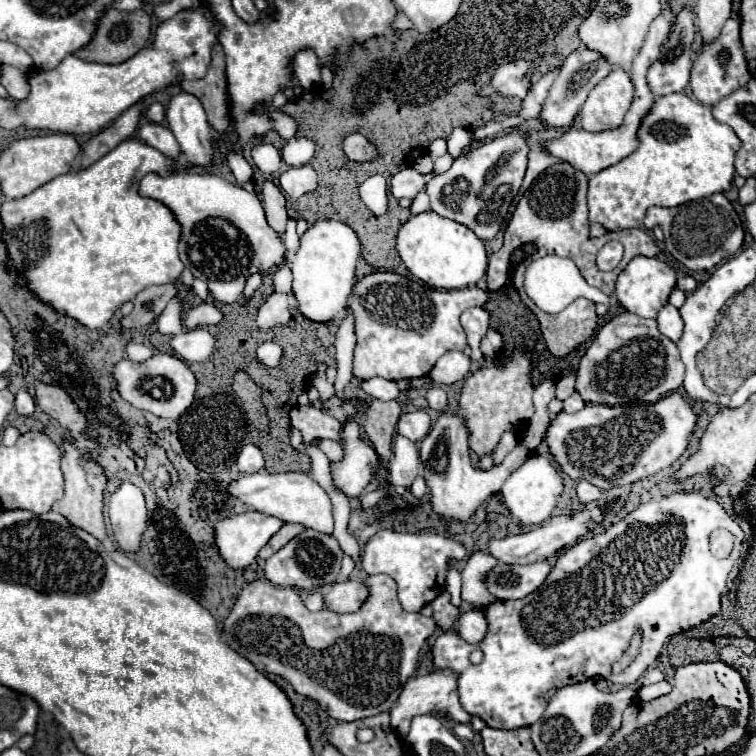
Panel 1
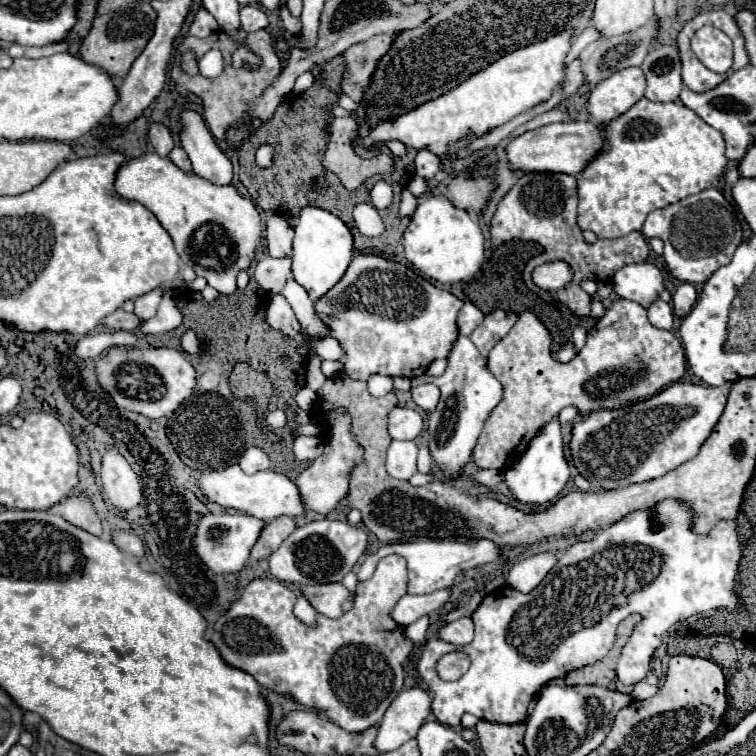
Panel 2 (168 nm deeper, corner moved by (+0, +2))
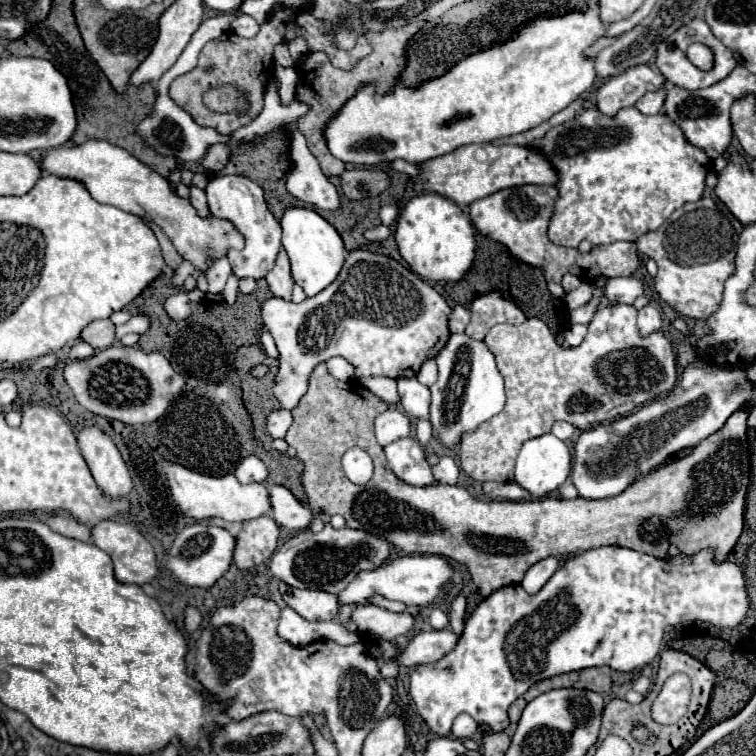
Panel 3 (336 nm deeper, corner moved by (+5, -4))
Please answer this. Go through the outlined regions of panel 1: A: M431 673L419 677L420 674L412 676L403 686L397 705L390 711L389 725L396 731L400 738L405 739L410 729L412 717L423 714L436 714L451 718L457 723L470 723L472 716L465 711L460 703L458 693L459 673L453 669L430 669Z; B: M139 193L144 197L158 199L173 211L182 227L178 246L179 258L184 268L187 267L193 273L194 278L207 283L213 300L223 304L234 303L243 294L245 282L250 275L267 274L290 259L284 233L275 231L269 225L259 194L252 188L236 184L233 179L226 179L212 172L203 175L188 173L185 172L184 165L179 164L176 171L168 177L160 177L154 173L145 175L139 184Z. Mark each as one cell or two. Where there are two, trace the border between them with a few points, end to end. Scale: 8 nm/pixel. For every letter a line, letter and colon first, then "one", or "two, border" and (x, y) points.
A: one
B: one

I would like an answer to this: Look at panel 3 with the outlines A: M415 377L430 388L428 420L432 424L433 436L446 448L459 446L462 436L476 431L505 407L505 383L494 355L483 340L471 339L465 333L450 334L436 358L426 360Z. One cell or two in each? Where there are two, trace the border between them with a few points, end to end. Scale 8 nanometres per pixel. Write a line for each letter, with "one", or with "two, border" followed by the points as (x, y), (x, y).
A: two, border (435, 359), (438, 373), (437, 378), (429, 386)

